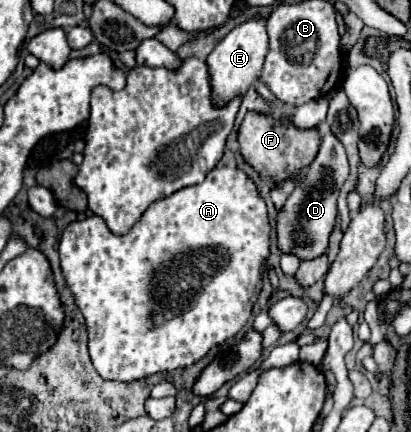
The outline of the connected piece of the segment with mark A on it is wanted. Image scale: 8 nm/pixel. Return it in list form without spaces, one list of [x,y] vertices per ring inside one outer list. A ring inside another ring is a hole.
[[[222,166],[222,168],[214,168],[208,172],[206,180],[202,184],[196,186],[188,186],[182,188],[166,198],[156,200],[144,214],[142,218],[132,226],[130,232],[116,236],[110,232],[110,228],[106,226],[104,218],[100,216],[90,216],[84,220],[76,220],[72,222],[60,238],[60,264],[62,264],[62,272],[68,280],[68,286],[72,288],[74,296],[76,296],[76,304],[80,308],[80,312],[84,312],[86,324],[88,324],[88,348],[90,348],[90,358],[92,364],[96,368],[96,372],[106,378],[106,380],[116,380],[116,382],[134,382],[134,380],[142,380],[148,378],[152,374],[160,374],[160,372],[172,372],[178,368],[190,368],[192,364],[196,364],[200,358],[204,358],[214,346],[222,344],[224,340],[236,336],[242,326],[248,322],[250,314],[252,314],[252,300],[254,294],[260,290],[262,284],[262,274],[266,270],[266,260],[270,256],[270,220],[268,220],[268,210],[266,210],[266,202],[262,200],[256,184],[248,178],[246,172],[242,172],[240,168],[230,168],[230,166]],[[180,258],[184,258],[184,308],[180,308],[180,312],[164,312],[164,308],[160,308],[160,304],[156,304],[156,296],[152,296],[152,280],[156,280],[156,272],[164,272],[164,268],[170,268],[172,264],[176,264]]]

